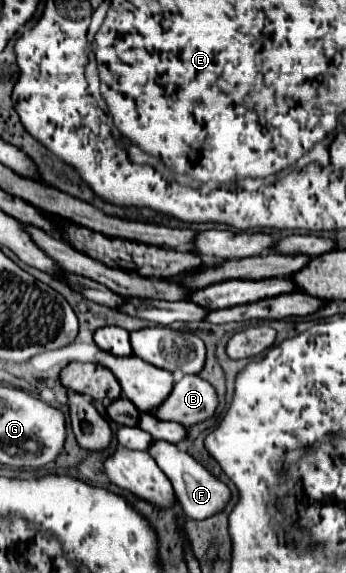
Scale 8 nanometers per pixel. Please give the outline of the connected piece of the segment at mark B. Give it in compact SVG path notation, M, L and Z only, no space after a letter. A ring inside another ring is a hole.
M185 375L179 383L175 383L173 395L169 395L169 401L157 409L155 417L191 427L211 419L217 411L217 405L219 397L213 385L199 375Z

